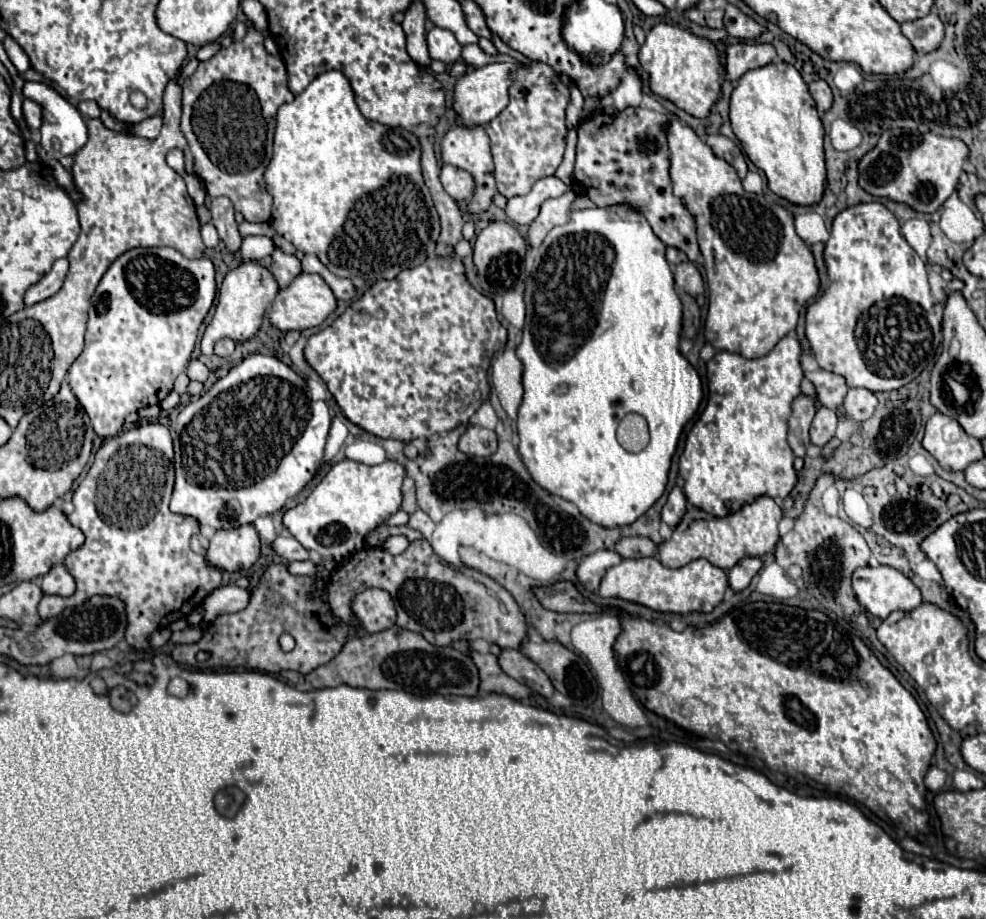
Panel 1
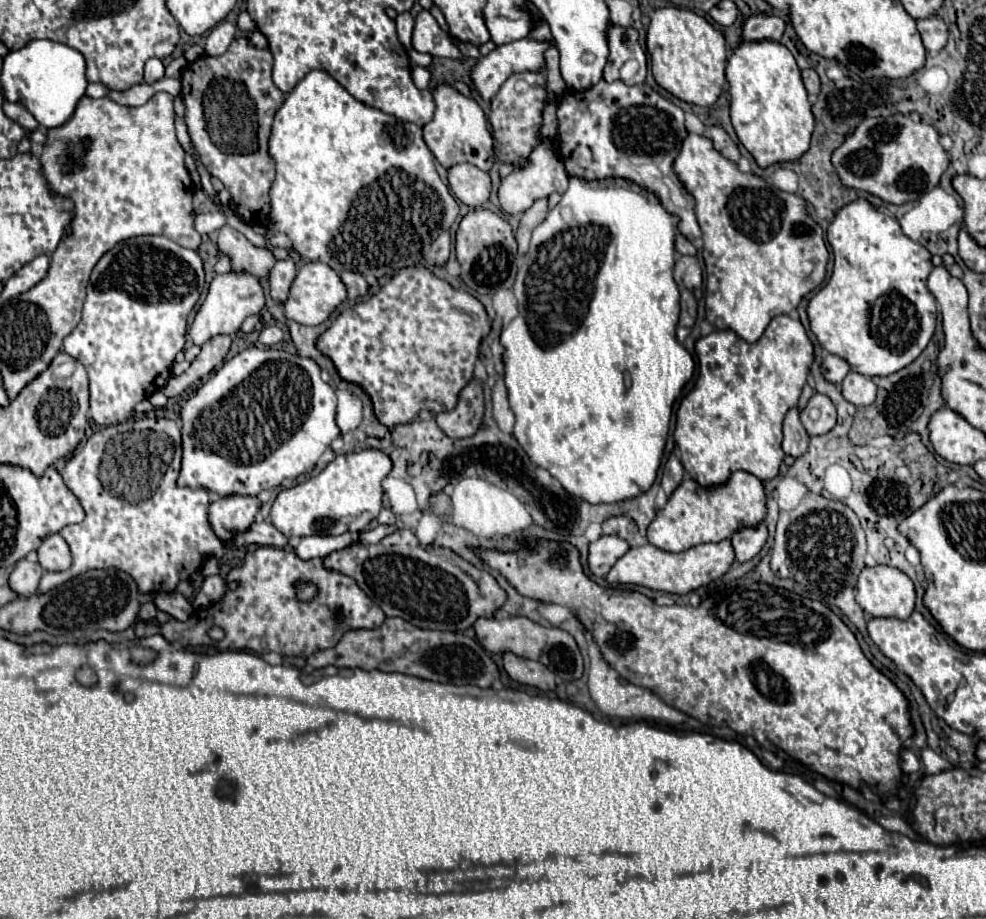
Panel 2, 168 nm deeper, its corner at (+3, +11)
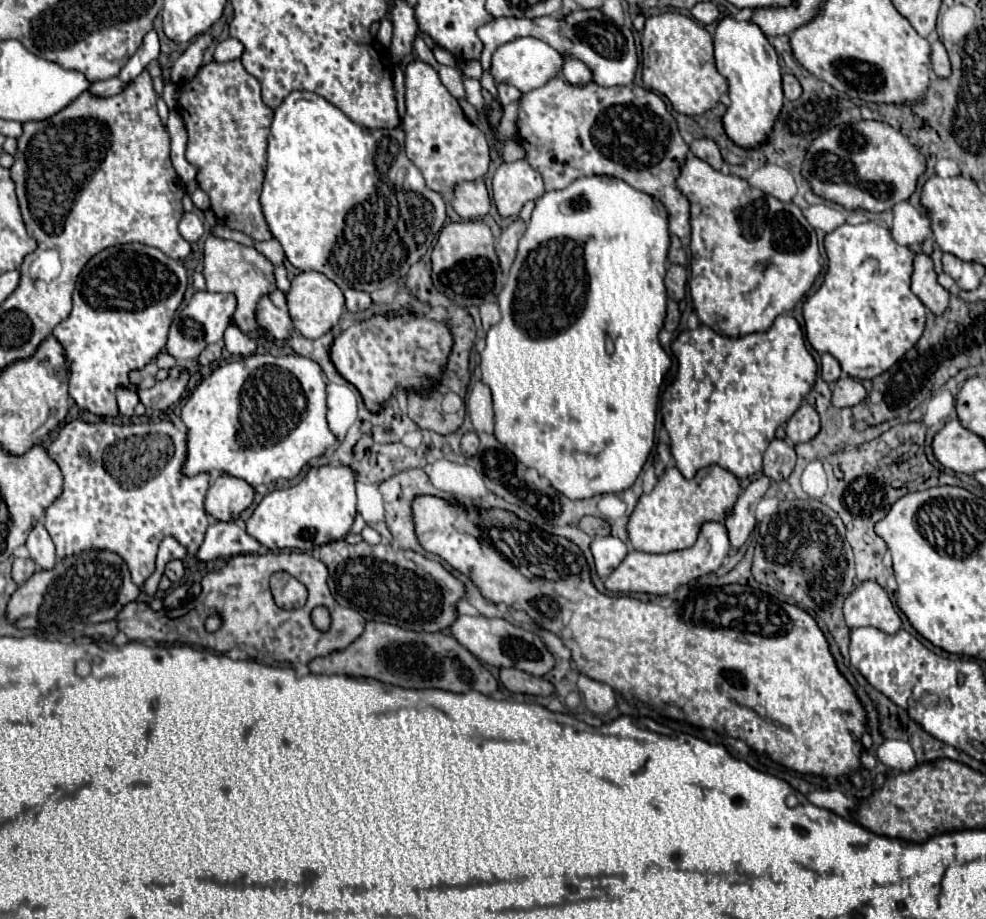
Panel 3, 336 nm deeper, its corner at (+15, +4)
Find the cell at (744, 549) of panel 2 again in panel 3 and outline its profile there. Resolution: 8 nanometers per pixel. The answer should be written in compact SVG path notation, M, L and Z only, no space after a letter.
M761 475L739 495L733 513L725 521L733 551L739 551L745 545L745 541L749 539L749 535L753 533L753 529L755 529L755 507L759 503L759 499L765 495L765 491L769 489L769 485L771 485L771 479Z

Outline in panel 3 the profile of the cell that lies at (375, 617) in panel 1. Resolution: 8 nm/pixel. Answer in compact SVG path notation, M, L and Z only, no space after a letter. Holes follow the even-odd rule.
M265 553L265 555L235 555L229 559L229 563L221 569L221 571L213 571L213 573L207 573L201 581L203 585L203 591L199 597L195 599L189 599L181 605L181 611L159 611L159 613L153 613L149 609L147 603L139 603L139 601L133 601L129 605L123 607L123 611L117 615L117 625L119 625L119 631L123 631L127 635L129 641L147 641L147 639L153 639L157 643L169 643L169 645L197 645L197 647L203 647L203 649L211 649L211 651L217 651L217 653L227 653L231 649L243 649L247 651L253 659L265 659L265 657L271 657L275 661L289 661L289 663L309 663L311 659L319 657L319 655L329 655L331 651L339 651L339 649L345 649L351 641L355 641L363 631L365 631L365 619L353 611L353 609L343 609L341 605L337 605L337 601L333 601L333 595L329 593L329 587L327 587L327 567L315 559L313 555L309 553ZM277 571L287 571L289 575L293 575L297 581L301 581L307 591L309 591L309 599L307 599L307 605L303 605L301 609L295 609L295 611L283 611L275 605L273 597L271 597L271 591L269 591L269 579L273 573ZM317 605L325 605L329 611L331 611L331 629L327 633L319 633L313 623L311 623L311 609L317 607ZM211 615L221 615L221 629L215 631L215 633L207 633L205 631L205 621L207 617Z

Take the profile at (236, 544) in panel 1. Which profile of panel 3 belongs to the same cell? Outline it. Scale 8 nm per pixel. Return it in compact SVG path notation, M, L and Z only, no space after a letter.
M219 475L205 495L205 511L215 521L235 521L253 503L253 495L253 487L245 481Z

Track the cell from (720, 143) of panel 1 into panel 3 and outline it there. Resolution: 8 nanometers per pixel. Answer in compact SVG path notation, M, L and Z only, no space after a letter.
M693 139L693 143L689 145L691 147L691 153L697 155L699 159L707 161L713 169L721 169L723 167L723 159L721 159L721 153L717 149L717 145L709 139Z

